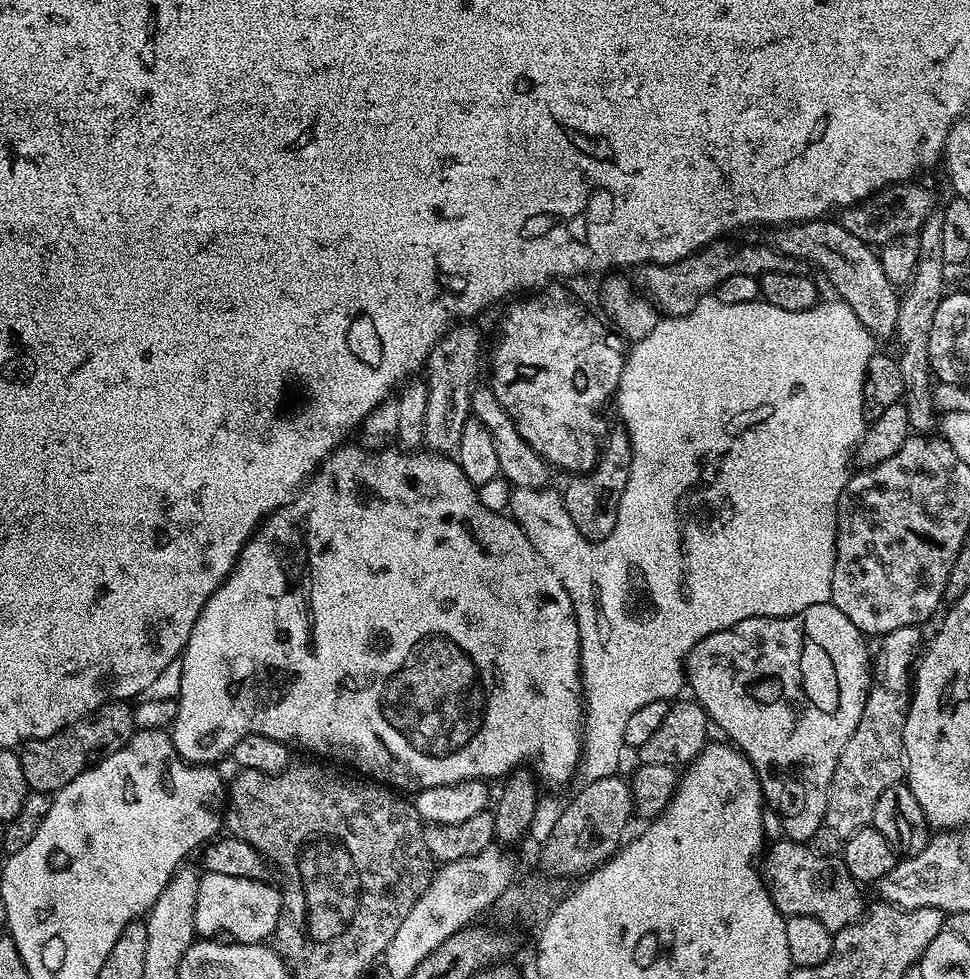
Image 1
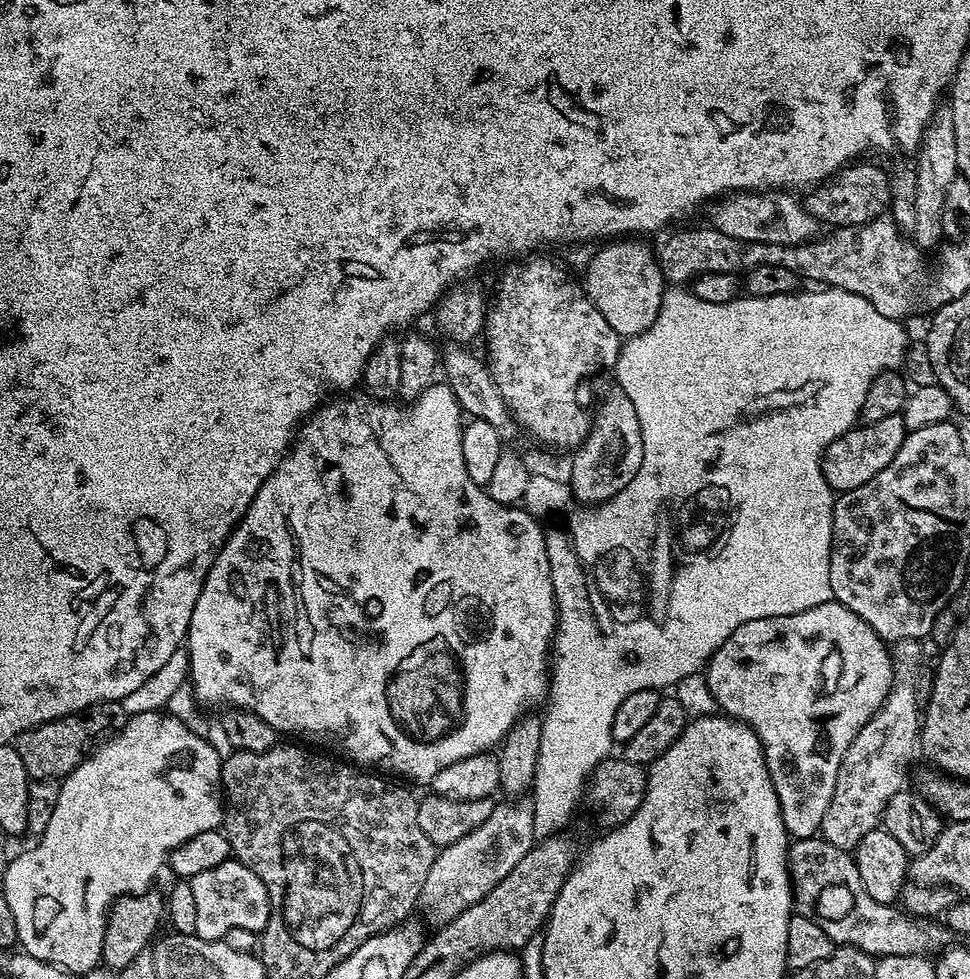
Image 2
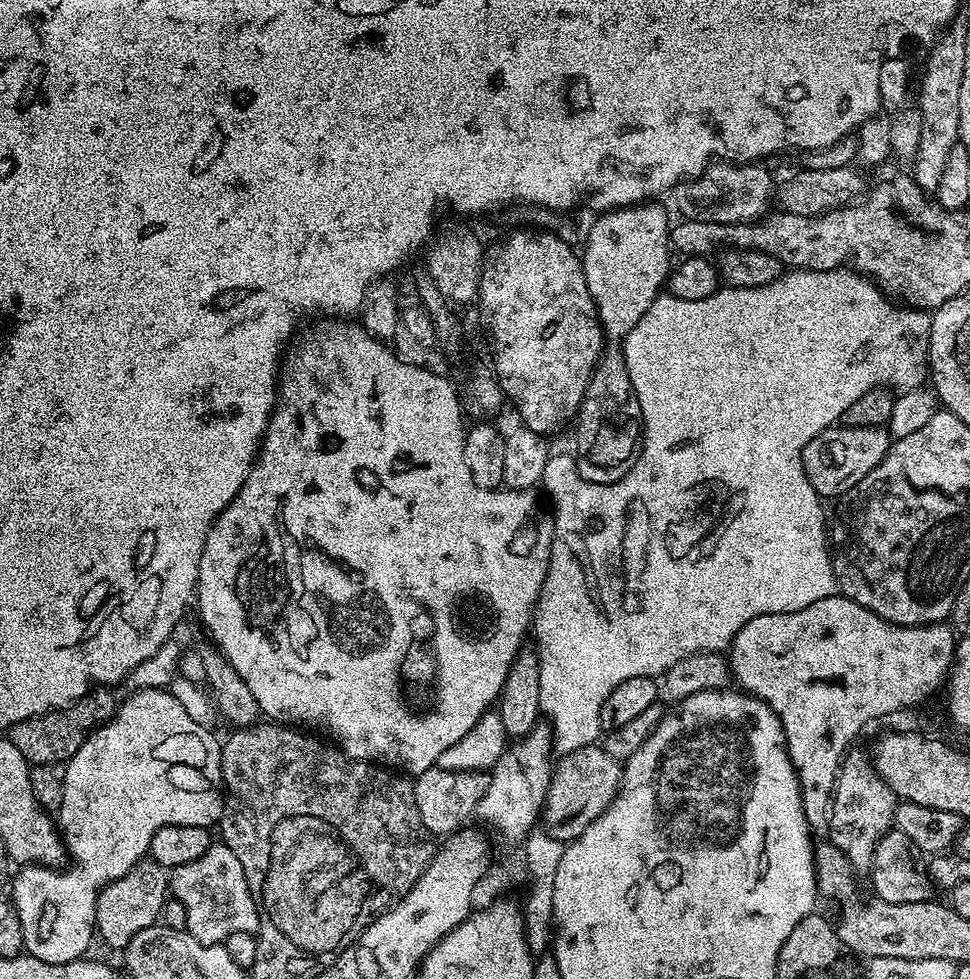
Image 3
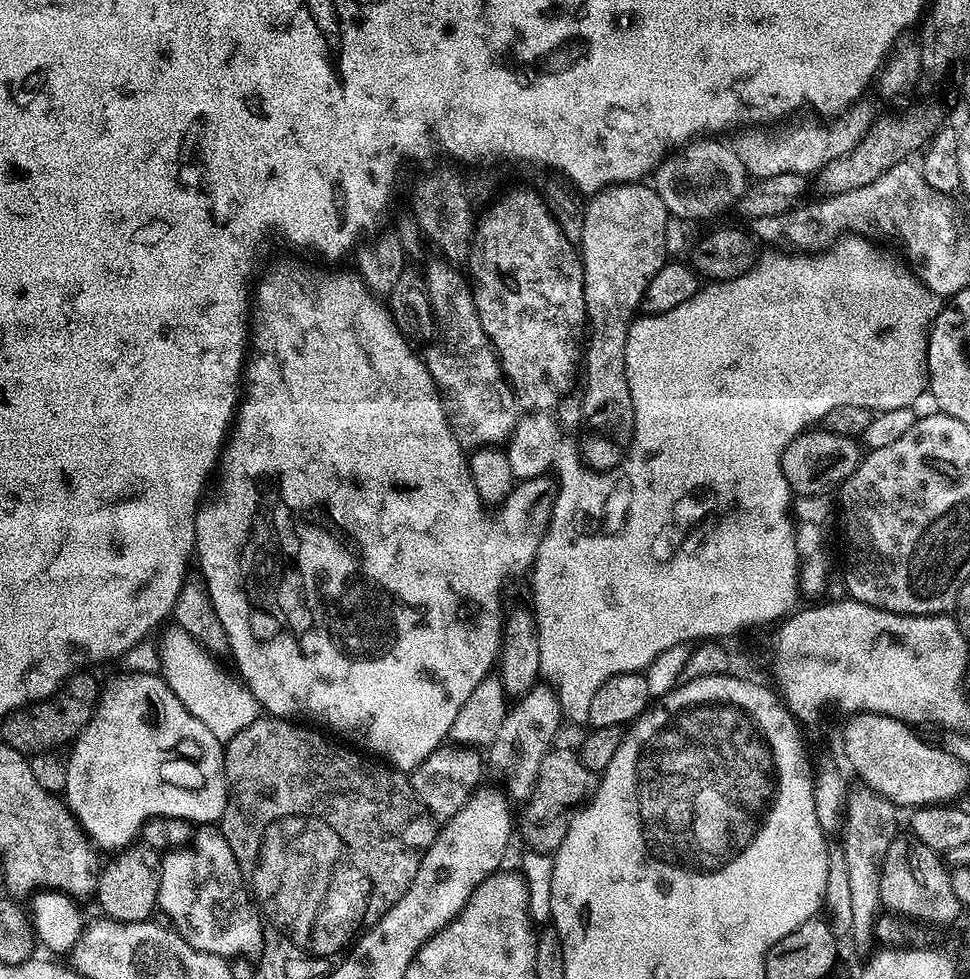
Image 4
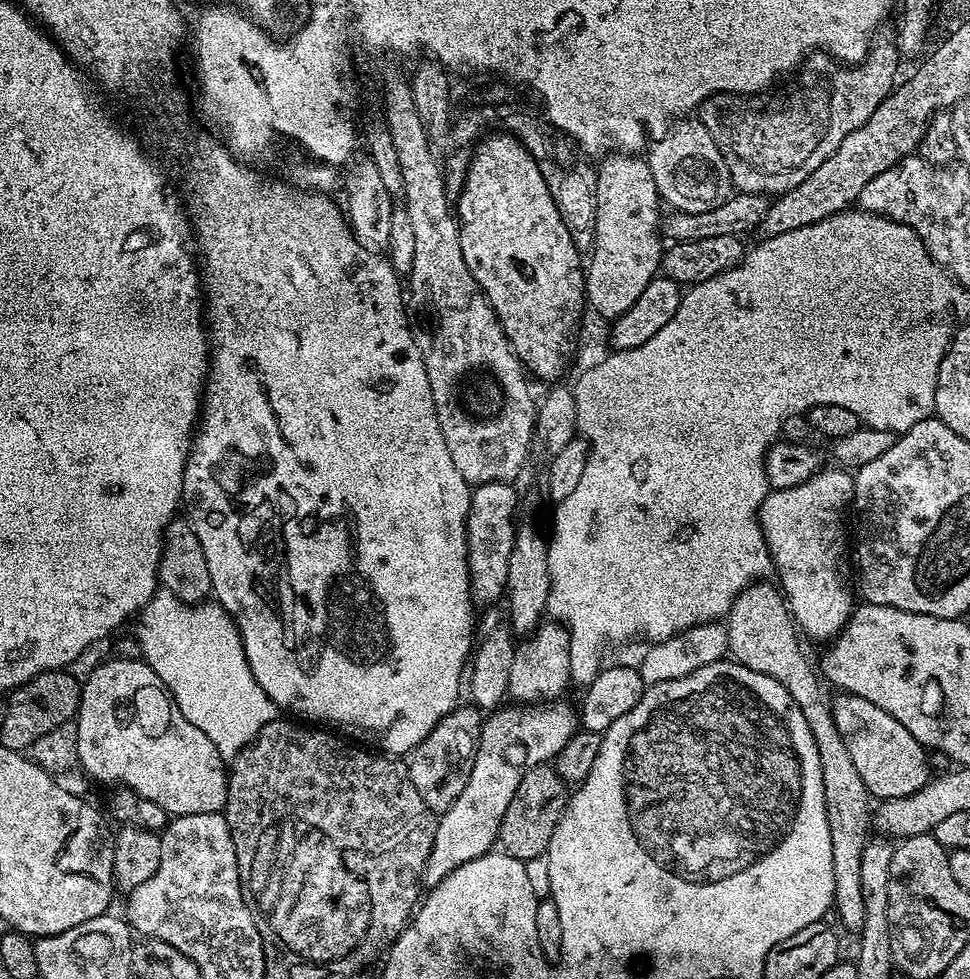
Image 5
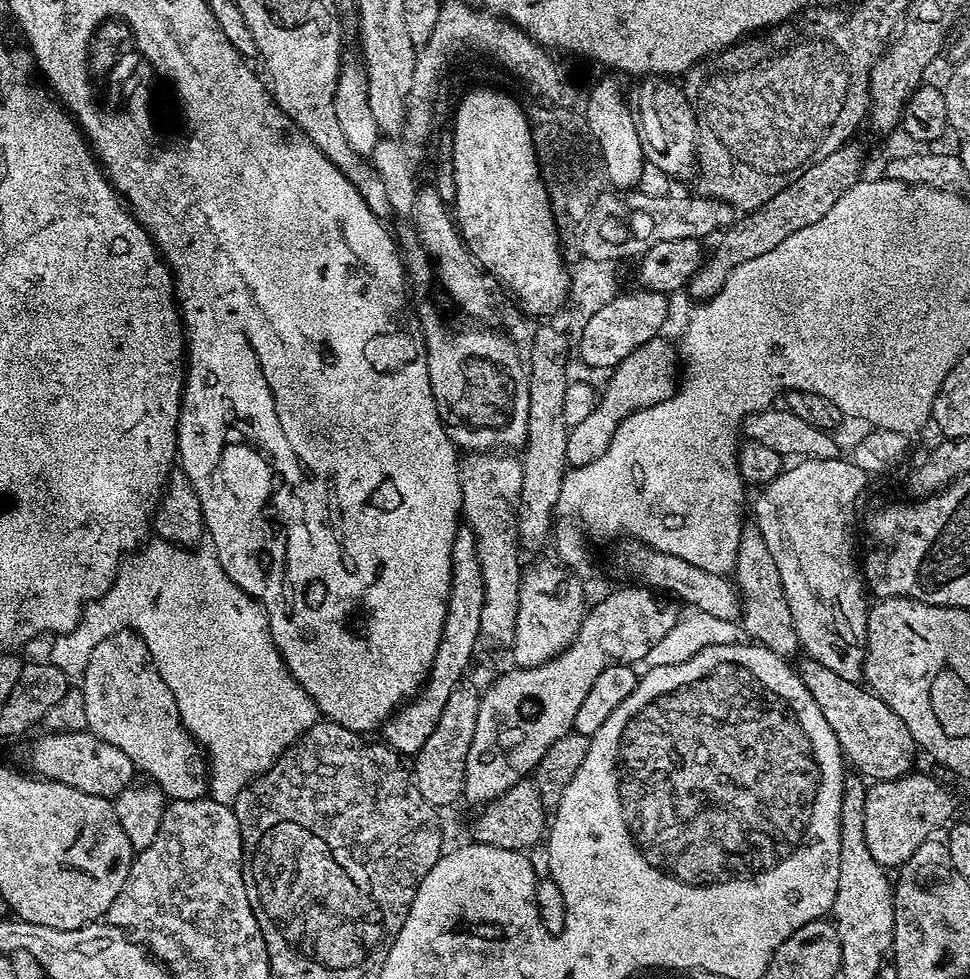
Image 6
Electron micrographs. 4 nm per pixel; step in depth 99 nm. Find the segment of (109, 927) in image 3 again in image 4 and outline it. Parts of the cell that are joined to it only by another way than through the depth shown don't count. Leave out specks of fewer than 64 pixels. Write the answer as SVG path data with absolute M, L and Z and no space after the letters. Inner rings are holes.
M133 842L127 848L117 851L112 861L103 865L100 884L94 893L94 900L100 903L105 917L118 922L147 920L157 911L158 890L160 889L161 853L155 852L143 842Z

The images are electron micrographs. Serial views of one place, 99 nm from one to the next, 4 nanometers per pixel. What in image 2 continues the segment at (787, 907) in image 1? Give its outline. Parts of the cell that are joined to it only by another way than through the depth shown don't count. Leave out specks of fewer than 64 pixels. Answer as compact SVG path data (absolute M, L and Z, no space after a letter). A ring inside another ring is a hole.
M811 836L805 840L792 840L788 849L788 875L792 877L795 911L801 916L816 920L818 926L826 930L833 945L857 948L873 958L928 956L933 954L932 952L936 954L949 947L950 932L943 923L932 918L911 915L891 904L874 902L874 898L866 894L866 886L862 886L855 859L826 839Z

